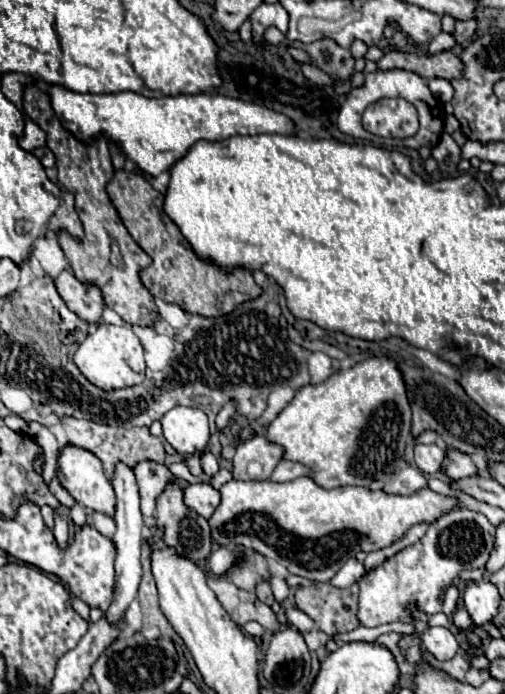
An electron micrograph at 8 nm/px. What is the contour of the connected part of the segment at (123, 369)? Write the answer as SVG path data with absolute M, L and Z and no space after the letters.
M100 322L96 330L92 330L86 340L78 346L74 354L74 364L80 368L80 372L98 388L102 390L116 390L126 386L136 386L144 380L144 350L140 340L134 336L128 324L124 326L112 326L106 322Z

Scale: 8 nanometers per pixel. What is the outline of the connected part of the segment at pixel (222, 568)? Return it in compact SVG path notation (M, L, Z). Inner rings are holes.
M220 548L220 550L212 552L212 556L210 556L210 568L212 568L212 572L216 576L220 576L220 574L224 574L234 564L234 560L236 560L236 556L234 556L232 550Z

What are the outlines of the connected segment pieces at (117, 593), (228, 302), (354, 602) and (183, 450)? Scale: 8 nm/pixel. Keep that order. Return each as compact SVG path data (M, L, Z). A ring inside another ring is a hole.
M116 464L114 466L114 476L110 478L114 492L116 492L116 524L118 530L114 534L114 544L116 544L116 590L114 590L114 600L106 612L110 622L116 622L118 618L124 616L126 608L130 606L130 602L136 598L138 592L138 584L142 578L142 566L140 566L140 548L142 548L142 512L140 512L140 496L138 496L138 484L134 478L134 472L130 466L126 464Z
M124 168L116 170L106 190L130 236L152 258L152 264L140 270L142 284L152 292L152 296L178 304L192 314L220 316L232 312L238 304L262 294L262 288L254 282L250 270L238 266L232 272L226 272L212 260L200 260L178 226L164 212L164 194L154 190L144 176Z
M310 584L298 588L294 598L296 606L306 612L322 632L330 636L352 632L360 626L356 584L352 584L350 588L336 588L332 584Z
M176 406L160 420L164 438L182 456L202 452L210 440L208 416L200 408Z

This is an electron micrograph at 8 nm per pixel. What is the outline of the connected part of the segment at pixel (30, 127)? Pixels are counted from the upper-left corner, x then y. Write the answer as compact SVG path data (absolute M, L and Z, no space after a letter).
M26 120L26 128L24 128L24 136L22 136L20 146L26 152L32 152L32 150L36 150L40 146L46 146L46 134L40 130L38 124L34 124L32 120Z

